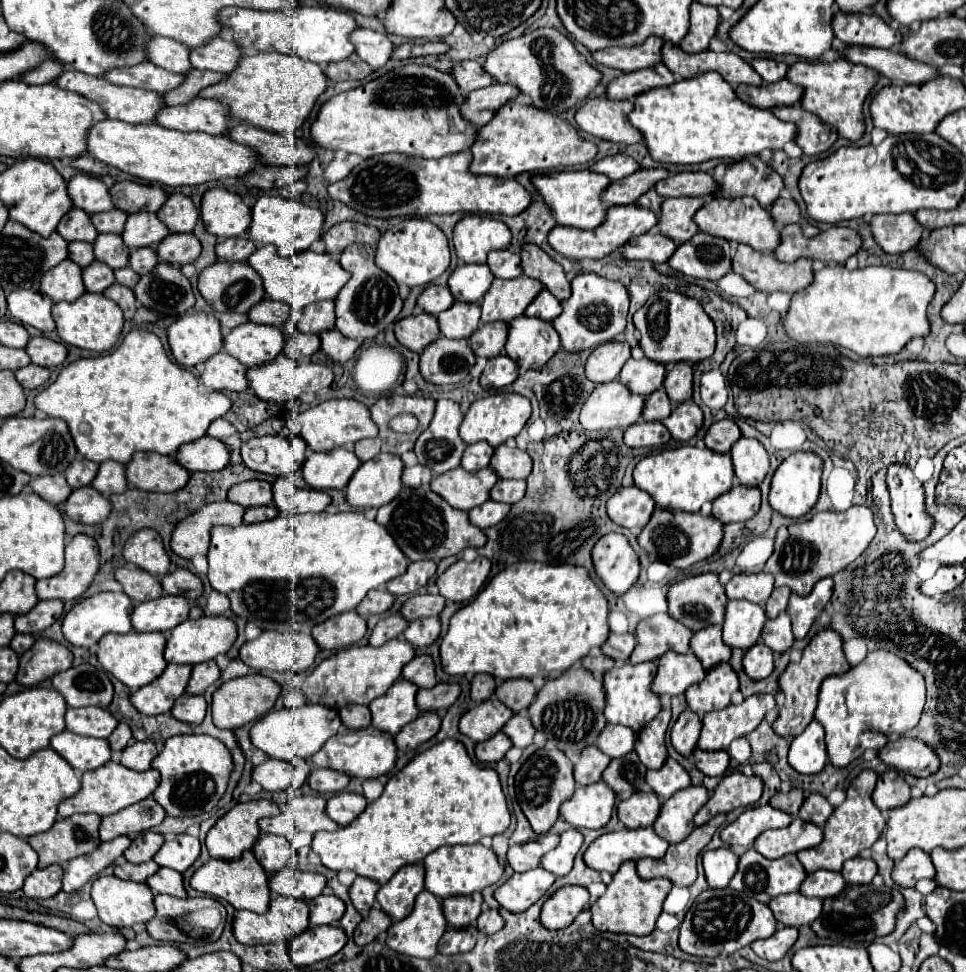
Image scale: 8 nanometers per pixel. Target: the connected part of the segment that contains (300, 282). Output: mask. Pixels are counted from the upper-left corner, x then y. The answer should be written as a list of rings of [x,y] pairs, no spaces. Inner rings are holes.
[[[267,244],[257,248],[247,264],[261,276],[263,288],[271,300],[281,300],[287,302],[293,310],[303,310],[305,306],[321,300],[335,300],[339,290],[345,286],[349,280],[349,272],[341,268],[339,262],[333,262],[329,254],[315,254],[313,250],[305,250],[299,254],[293,254],[289,258],[277,256],[275,246]]]

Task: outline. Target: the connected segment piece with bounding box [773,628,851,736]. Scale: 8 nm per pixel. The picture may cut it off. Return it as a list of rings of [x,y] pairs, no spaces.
[[[825,628],[825,630],[819,630],[811,642],[805,646],[803,654],[801,654],[801,660],[799,662],[789,662],[789,666],[783,670],[783,674],[777,678],[777,684],[779,684],[779,690],[785,694],[785,704],[781,706],[779,710],[779,716],[777,720],[773,722],[773,730],[779,734],[779,736],[799,736],[807,724],[813,720],[813,714],[815,714],[815,706],[817,706],[817,694],[819,694],[819,686],[821,682],[827,678],[827,676],[833,676],[833,674],[841,674],[841,672],[847,672],[851,666],[843,654],[843,642],[841,642],[841,636],[831,630],[831,628]]]

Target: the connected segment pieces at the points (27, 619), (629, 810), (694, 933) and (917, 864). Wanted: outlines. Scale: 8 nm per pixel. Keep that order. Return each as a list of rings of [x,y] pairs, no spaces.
[[[41,600],[37,606],[21,616],[15,616],[15,630],[27,634],[39,634],[49,628],[63,614],[61,600]]]
[[[637,792],[619,804],[619,820],[627,828],[651,826],[659,814],[661,802],[655,792]]]
[[[709,888],[695,898],[685,914],[685,920],[679,926],[679,948],[693,956],[733,954],[759,938],[769,938],[771,934],[775,934],[775,930],[777,922],[769,906],[733,888]]]
[[[911,848],[905,858],[897,860],[891,872],[891,878],[901,888],[913,888],[921,878],[933,878],[935,868],[927,852],[919,848]]]

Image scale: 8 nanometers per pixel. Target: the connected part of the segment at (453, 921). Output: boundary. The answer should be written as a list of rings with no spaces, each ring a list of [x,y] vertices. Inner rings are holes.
[[[479,892],[471,894],[471,896],[445,898],[443,900],[443,914],[447,918],[447,924],[453,928],[469,926],[481,914],[481,904],[483,904],[483,896]]]

